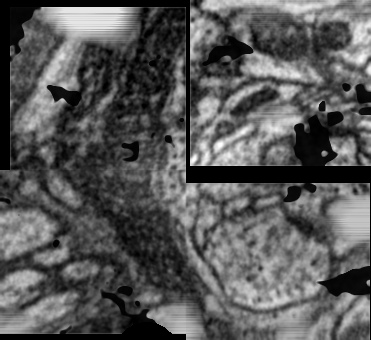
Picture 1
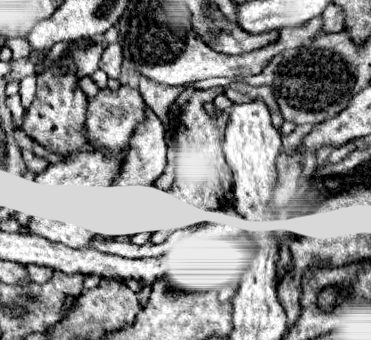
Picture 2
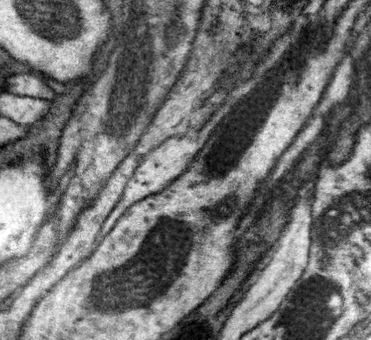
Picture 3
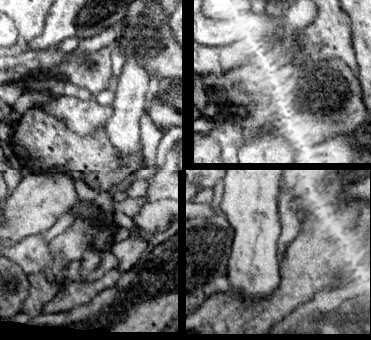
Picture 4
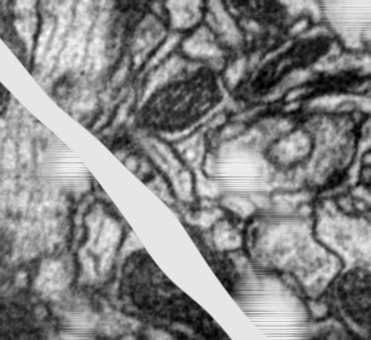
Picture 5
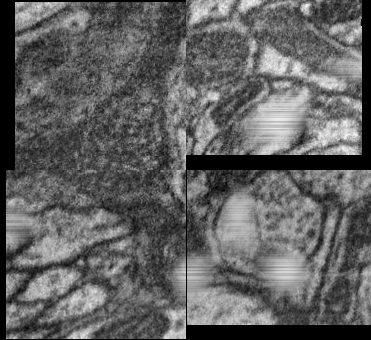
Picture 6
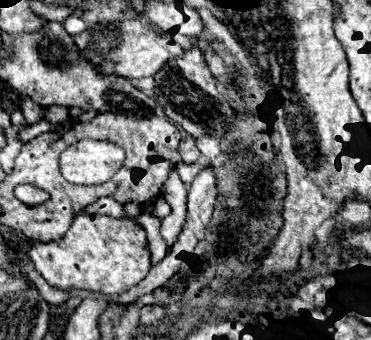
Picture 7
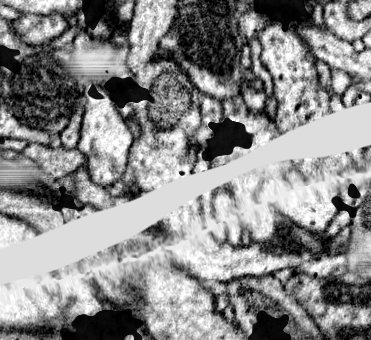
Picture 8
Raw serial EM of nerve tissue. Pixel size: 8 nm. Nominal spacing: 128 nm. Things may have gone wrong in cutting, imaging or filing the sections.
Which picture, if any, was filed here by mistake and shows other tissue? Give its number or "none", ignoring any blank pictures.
3

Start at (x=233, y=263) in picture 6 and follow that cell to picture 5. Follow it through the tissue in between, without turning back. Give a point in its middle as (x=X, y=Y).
(x=277, y=244)

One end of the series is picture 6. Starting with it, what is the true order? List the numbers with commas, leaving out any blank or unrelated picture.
6, 1, 7, 5, 4, 2, 8

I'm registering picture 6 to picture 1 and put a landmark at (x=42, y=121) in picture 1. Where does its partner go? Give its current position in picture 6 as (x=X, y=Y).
(x=55, y=112)

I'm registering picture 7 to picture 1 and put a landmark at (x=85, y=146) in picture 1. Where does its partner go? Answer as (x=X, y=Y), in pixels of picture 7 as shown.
(x=291, y=134)

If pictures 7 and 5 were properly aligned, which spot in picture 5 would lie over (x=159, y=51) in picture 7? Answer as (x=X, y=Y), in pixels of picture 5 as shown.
(x=224, y=43)

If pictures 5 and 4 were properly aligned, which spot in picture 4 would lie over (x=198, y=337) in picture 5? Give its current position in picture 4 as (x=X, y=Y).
(x=149, y=316)

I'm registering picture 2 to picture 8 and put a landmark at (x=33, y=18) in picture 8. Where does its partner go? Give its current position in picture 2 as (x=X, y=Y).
(x=333, y=14)

